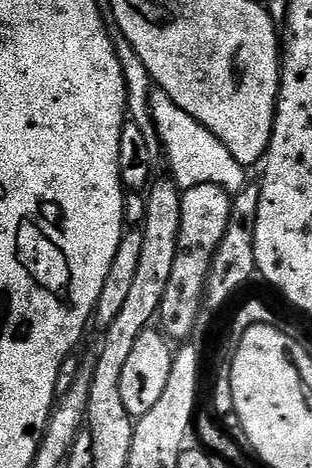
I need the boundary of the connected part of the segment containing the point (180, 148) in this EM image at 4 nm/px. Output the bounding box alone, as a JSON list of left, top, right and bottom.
[150,90,248,194]

